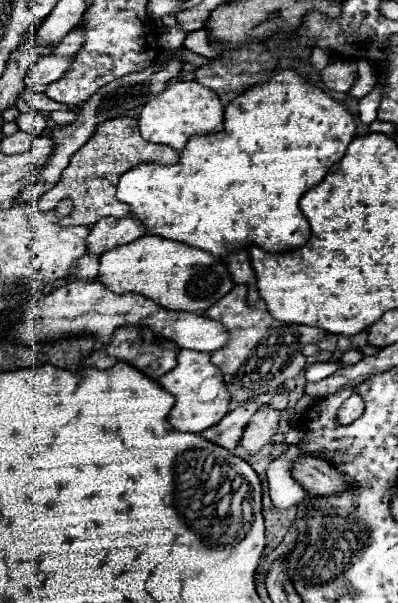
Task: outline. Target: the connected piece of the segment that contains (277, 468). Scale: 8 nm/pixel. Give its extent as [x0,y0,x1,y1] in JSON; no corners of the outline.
[268,444,314,508]

